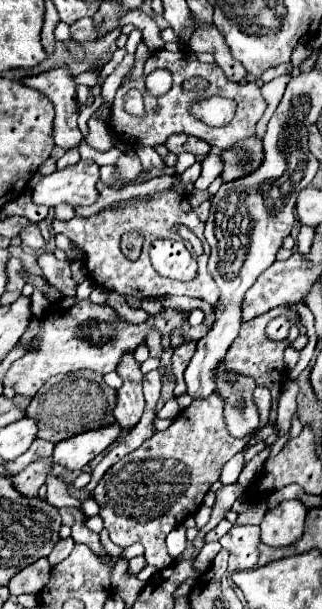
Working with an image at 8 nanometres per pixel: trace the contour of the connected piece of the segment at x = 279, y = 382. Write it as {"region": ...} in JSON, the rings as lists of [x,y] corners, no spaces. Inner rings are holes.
{"region":[[[277,306],[277,308],[273,308],[273,310],[265,312],[265,314],[261,314],[261,316],[253,318],[253,320],[249,320],[245,326],[241,326],[239,336],[235,338],[235,342],[233,342],[233,346],[229,348],[229,354],[227,354],[227,358],[225,358],[225,360],[227,360],[227,366],[233,368],[237,374],[253,376],[259,386],[269,386],[269,388],[273,390],[271,422],[275,422],[275,416],[277,416],[277,396],[279,396],[279,390],[281,390],[281,386],[283,386],[283,382],[285,382],[285,372],[287,372],[287,370],[285,370],[285,364],[283,364],[283,350],[285,350],[297,336],[299,336],[299,330],[297,330],[297,324],[295,324],[295,314],[287,314],[287,306]],[[277,316],[285,316],[285,318],[289,320],[289,324],[291,324],[289,336],[287,336],[285,340],[281,340],[281,342],[271,340],[271,338],[267,338],[267,334],[265,334],[267,324],[269,324],[273,318],[277,318]]]}

